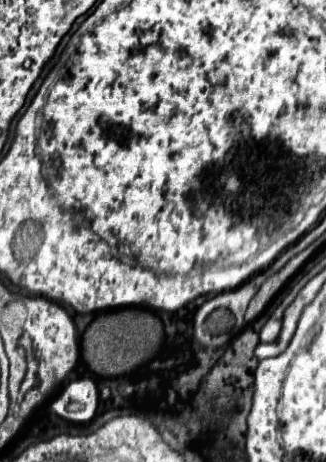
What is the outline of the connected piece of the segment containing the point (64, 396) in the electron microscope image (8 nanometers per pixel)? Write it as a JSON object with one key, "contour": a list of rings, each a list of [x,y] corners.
{"contour":[[[90,378],[66,382],[48,402],[48,408],[72,422],[88,422],[98,408],[98,390]]]}

